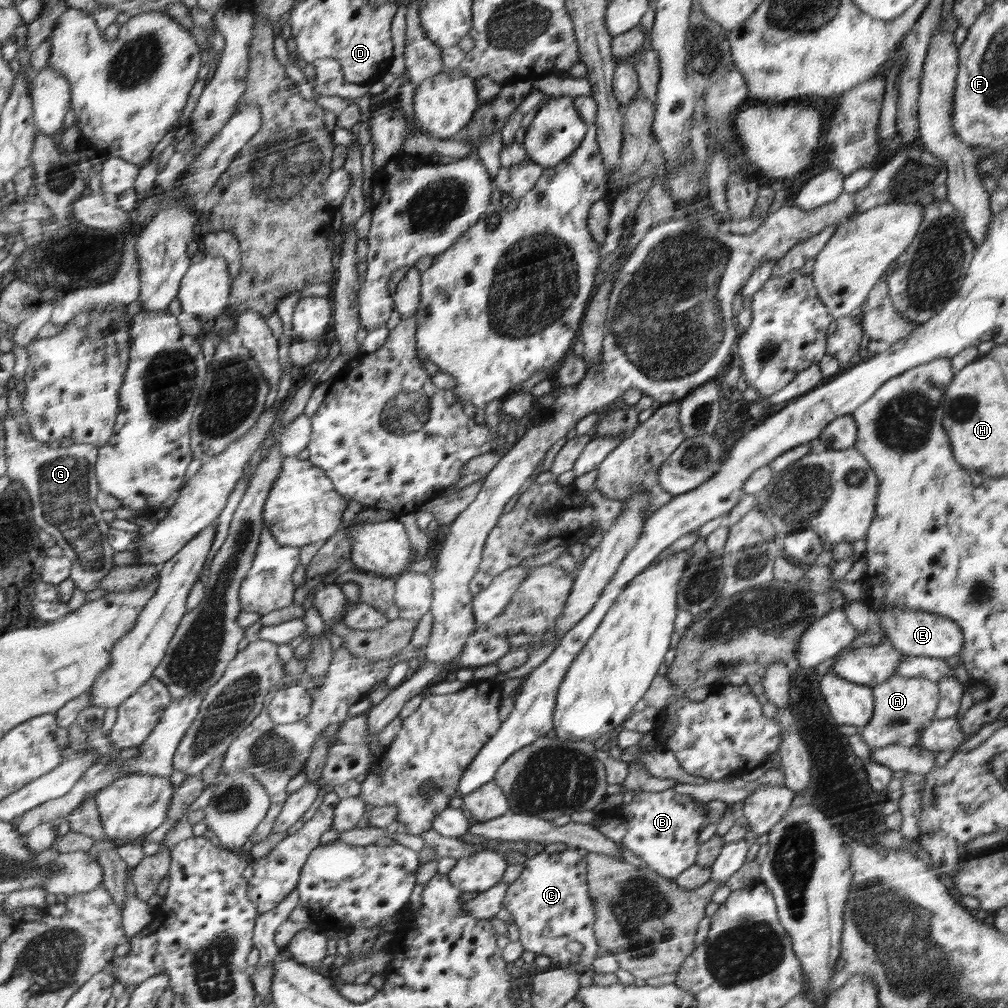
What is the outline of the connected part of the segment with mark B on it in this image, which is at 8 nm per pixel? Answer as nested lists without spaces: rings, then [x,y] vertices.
[[[670,788],[661,792],[642,791],[635,794],[632,802],[626,806],[620,803],[611,806],[608,811],[595,815],[593,827],[610,840],[624,844],[646,862],[649,869],[667,879],[676,880],[678,875],[698,862],[698,836],[704,824],[705,802],[684,793],[676,793],[674,788]]]

